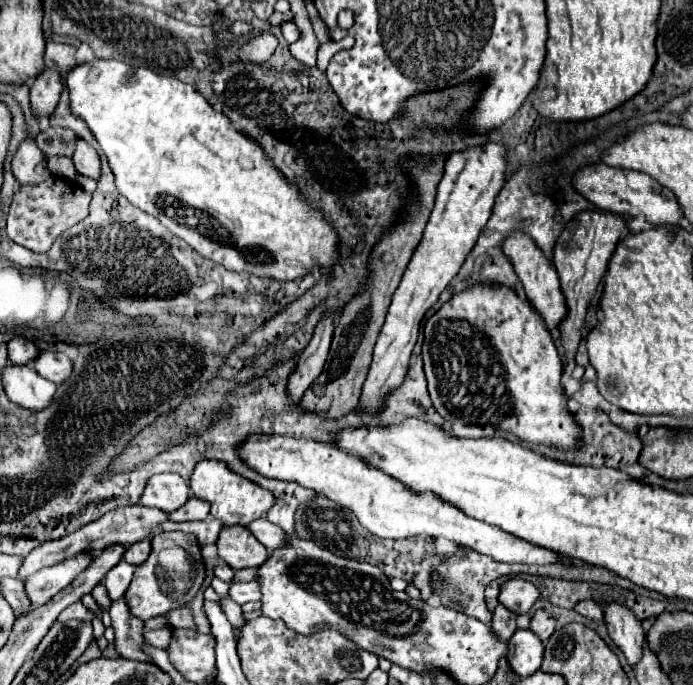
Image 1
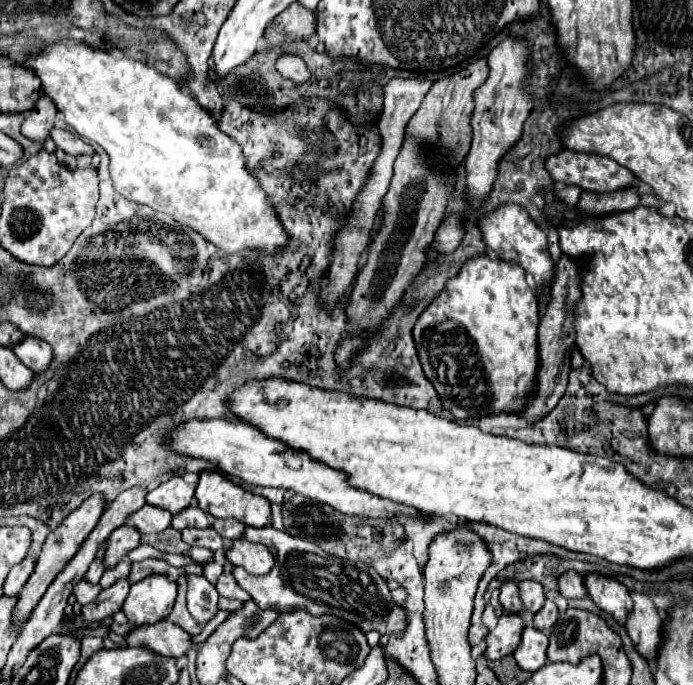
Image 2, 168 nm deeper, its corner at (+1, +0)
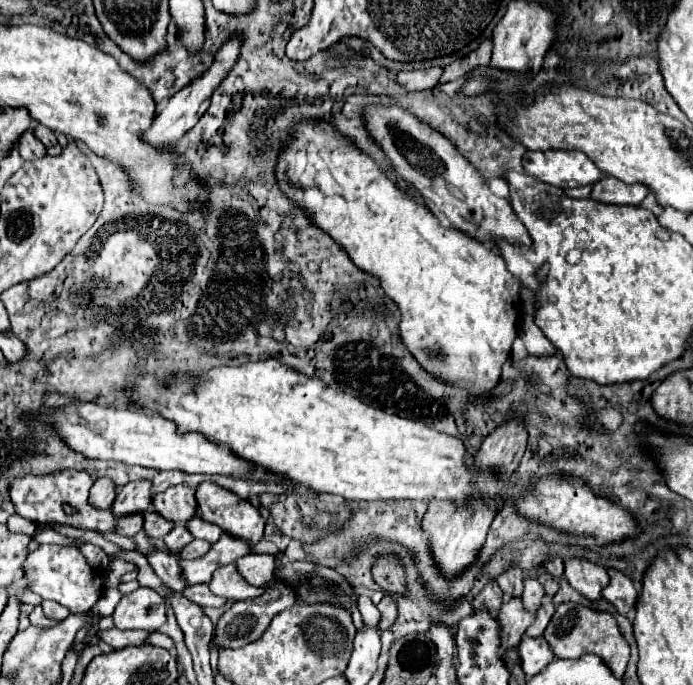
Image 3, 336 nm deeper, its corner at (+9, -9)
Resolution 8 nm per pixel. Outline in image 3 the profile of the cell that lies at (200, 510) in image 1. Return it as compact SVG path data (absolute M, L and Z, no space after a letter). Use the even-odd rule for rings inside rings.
M175 525L173 531L165 537L165 543L167 543L167 547L169 547L171 551L179 551L179 549L181 549L183 545L187 545L191 539L193 539L193 537L191 537L191 533L187 531L185 525Z

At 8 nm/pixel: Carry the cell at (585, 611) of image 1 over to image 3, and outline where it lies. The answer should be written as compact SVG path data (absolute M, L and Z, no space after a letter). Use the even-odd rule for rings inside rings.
M553 557L553 559L545 561L545 569L547 569L555 579L561 579L561 577L563 577L563 559L561 559L561 557Z

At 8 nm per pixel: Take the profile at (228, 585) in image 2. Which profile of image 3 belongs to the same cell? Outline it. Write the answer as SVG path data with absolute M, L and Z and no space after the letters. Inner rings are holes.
M201 583L201 585L189 585L185 591L183 591L191 601L195 601L199 607L225 607L227 599L223 597L217 597L211 593L209 585Z

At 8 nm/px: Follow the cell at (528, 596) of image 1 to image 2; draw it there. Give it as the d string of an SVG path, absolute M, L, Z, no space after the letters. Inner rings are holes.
M523 580L523 582L519 582L519 590L521 590L523 608L527 608L531 612L539 612L543 602L545 602L543 584L537 582L537 580Z

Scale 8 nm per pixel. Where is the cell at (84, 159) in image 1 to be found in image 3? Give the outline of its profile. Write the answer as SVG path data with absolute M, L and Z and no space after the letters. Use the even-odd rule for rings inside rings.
M37 125L37 127L35 127L35 135L37 135L37 139L39 139L45 147L53 147L53 145L57 145L57 137L55 137L55 133L53 133L51 129L47 129L45 125Z

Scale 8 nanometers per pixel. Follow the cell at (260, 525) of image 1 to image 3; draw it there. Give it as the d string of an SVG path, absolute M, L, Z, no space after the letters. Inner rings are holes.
M199 517L189 519L189 521L187 521L187 529L189 529L189 533L191 533L195 539L205 539L205 541L209 541L209 543L217 543L217 539L223 535L223 531L221 531L217 525L207 523L207 521L199 519Z

